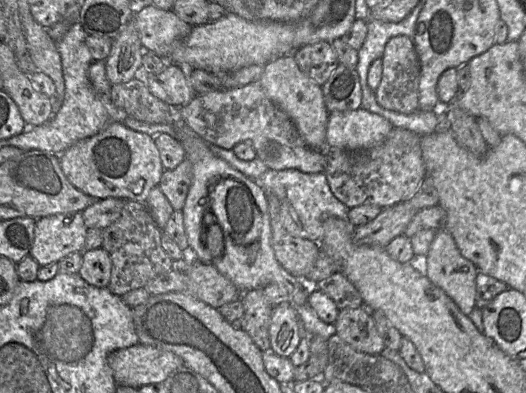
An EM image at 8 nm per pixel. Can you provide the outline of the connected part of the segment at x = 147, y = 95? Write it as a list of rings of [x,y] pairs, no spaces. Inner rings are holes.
[[[133,78],[126,83],[112,85],[110,99],[117,108],[123,109],[128,116],[143,122],[152,124],[176,124],[181,122],[177,116],[178,108],[174,108],[152,95],[141,79]]]

